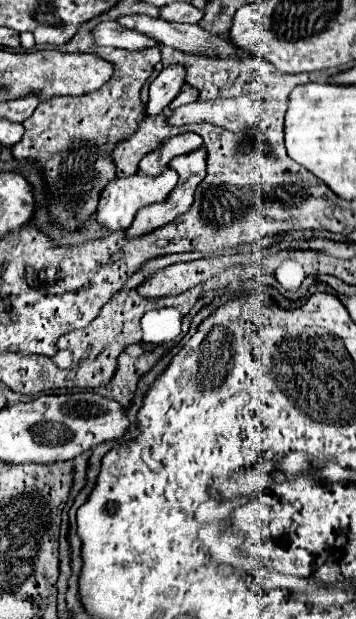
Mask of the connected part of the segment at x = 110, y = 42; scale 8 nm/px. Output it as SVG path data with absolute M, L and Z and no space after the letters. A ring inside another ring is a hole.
M100 22L94 30L94 40L102 48L124 48L124 50L146 50L158 46L158 40L142 32L130 30L118 22Z

